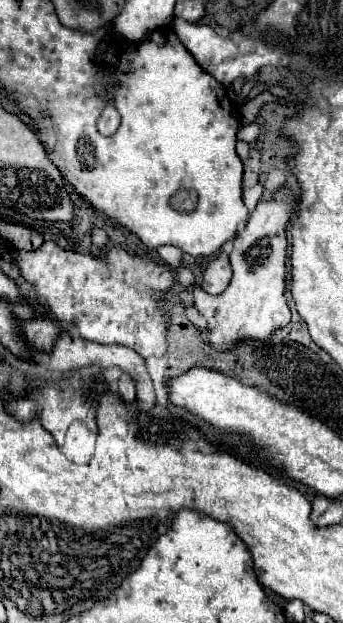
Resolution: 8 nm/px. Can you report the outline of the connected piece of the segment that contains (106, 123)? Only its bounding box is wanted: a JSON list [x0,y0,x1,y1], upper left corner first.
[99,106,119,136]

